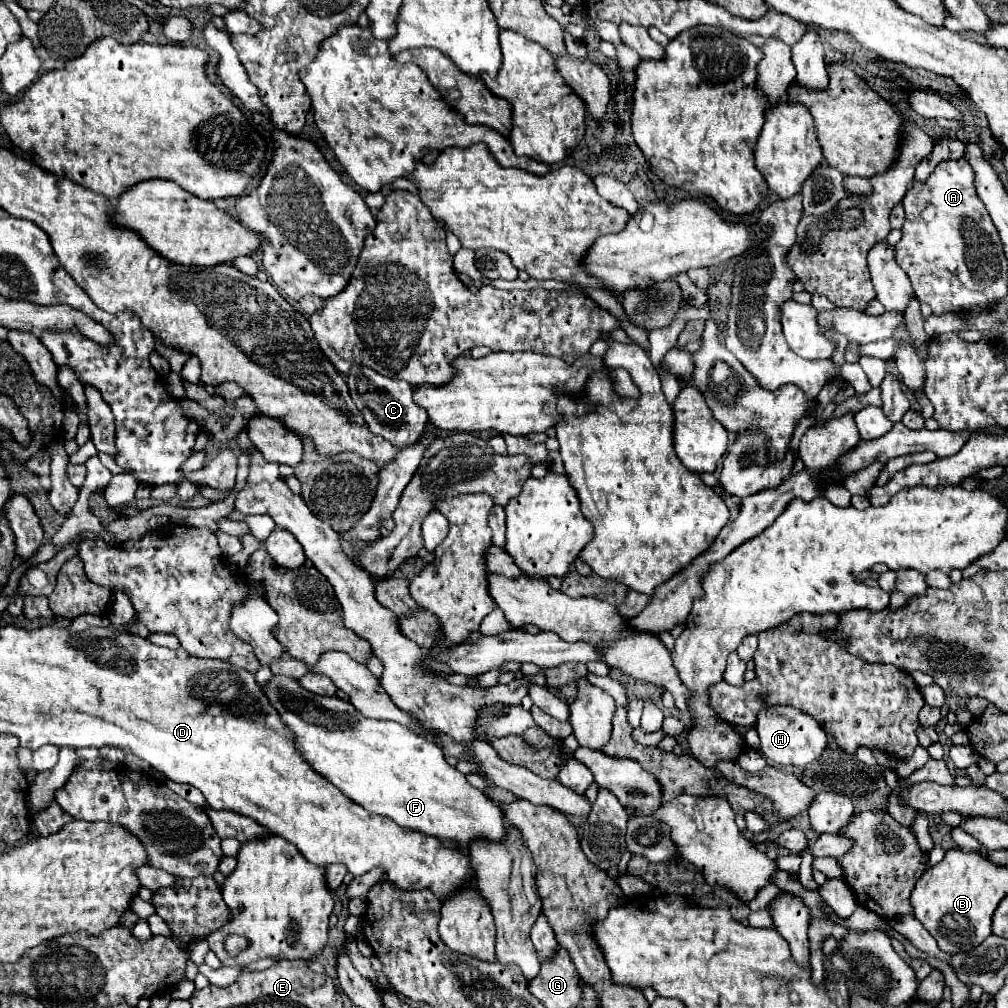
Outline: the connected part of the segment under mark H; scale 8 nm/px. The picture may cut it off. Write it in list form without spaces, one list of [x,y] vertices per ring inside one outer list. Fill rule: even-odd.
[[[770,705],[760,709],[756,719],[756,731],[760,737],[760,751],[772,765],[780,767],[788,765],[804,767],[808,763],[814,763],[816,759],[822,757],[828,745],[828,735],[824,733],[824,729],[808,713],[792,705]]]

